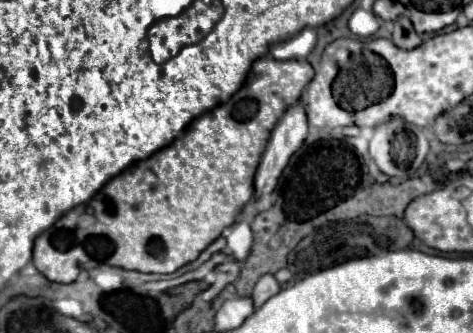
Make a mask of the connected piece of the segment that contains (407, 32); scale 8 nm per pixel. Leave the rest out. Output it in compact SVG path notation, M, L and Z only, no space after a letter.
M399 17L395 21L395 31L393 31L393 41L401 47L401 49L413 49L417 45L421 45L421 37L415 33L415 29L411 27L407 17Z

